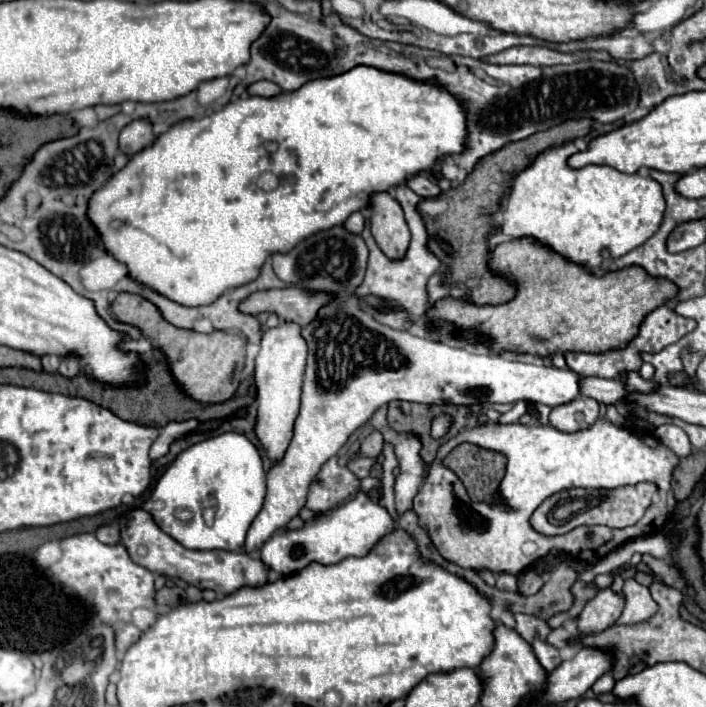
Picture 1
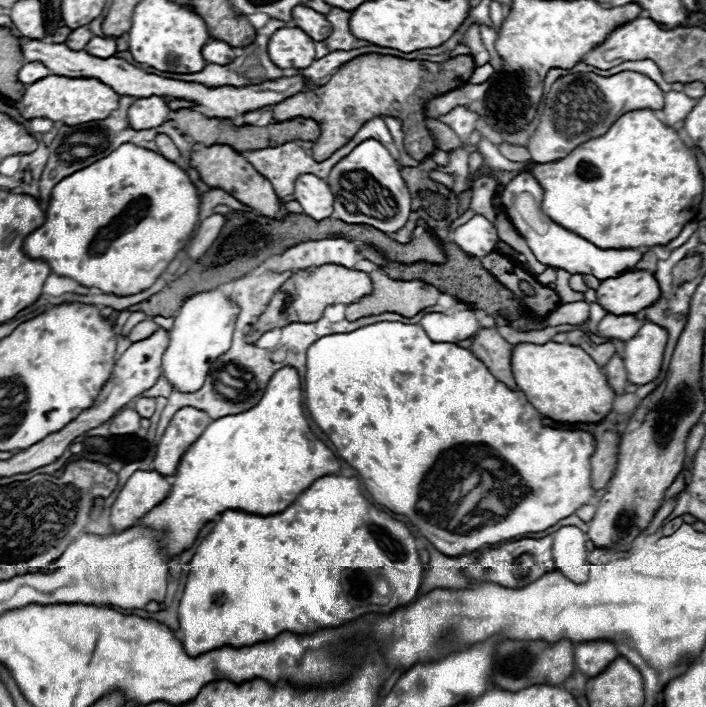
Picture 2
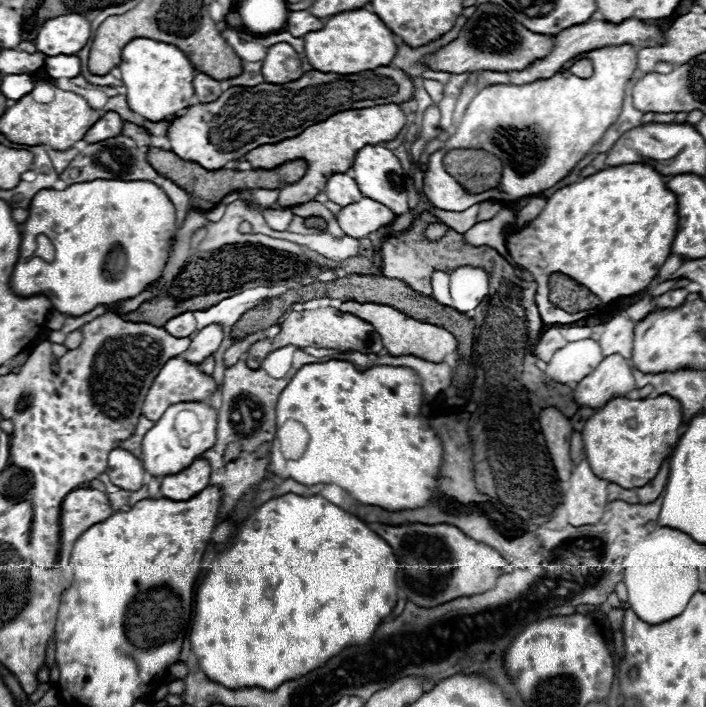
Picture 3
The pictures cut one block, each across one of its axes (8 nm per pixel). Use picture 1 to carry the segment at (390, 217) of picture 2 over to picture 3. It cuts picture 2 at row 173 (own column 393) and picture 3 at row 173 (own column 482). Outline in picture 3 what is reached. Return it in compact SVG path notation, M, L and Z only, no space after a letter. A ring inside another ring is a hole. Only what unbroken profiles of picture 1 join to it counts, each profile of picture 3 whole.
M364 146L362 150L358 150L358 154L354 158L354 166L346 174L358 182L358 188L362 190L364 196L374 198L376 202L382 202L384 206L390 206L390 210L394 210L394 214L400 216L408 210L404 170L392 150L388 150L384 146Z

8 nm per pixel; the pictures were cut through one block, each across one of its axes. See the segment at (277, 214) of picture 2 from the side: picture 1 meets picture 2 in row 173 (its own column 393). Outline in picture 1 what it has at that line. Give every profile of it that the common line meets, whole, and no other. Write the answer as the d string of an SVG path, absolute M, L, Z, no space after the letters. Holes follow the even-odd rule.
M376 192L368 202L370 230L388 258L402 258L410 242L410 230L404 220L402 206L388 192Z

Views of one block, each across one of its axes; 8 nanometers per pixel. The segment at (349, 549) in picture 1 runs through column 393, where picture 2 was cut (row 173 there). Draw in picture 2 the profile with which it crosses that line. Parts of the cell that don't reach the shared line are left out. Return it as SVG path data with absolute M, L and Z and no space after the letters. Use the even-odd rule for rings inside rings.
M520 172L516 174L502 190L502 206L506 210L506 216L510 218L510 222L514 224L514 228L518 230L518 234L526 240L526 244L530 246L530 250L534 252L536 260L552 266L552 268L562 268L570 274L592 274L598 280L606 280L606 278L614 278L626 270L632 270L636 266L636 262L640 260L640 252L634 248L608 248L602 250L598 246L594 246L592 242L584 240L582 236L558 226L554 220L550 220L542 210L540 210L540 202L542 202L542 186L540 182L528 172Z

